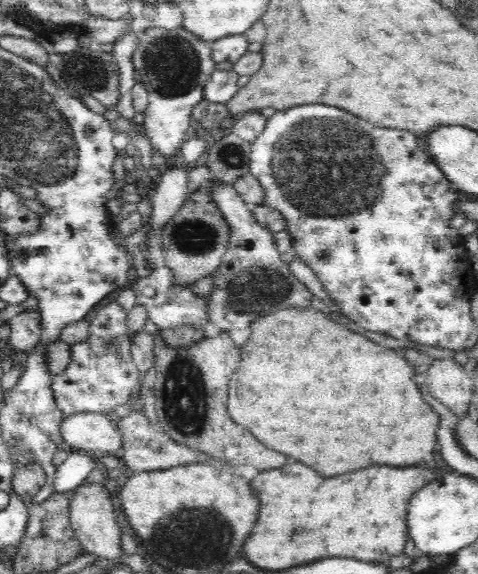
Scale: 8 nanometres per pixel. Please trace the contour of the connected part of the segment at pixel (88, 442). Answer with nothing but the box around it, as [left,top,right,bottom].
[59,412,123,455]

